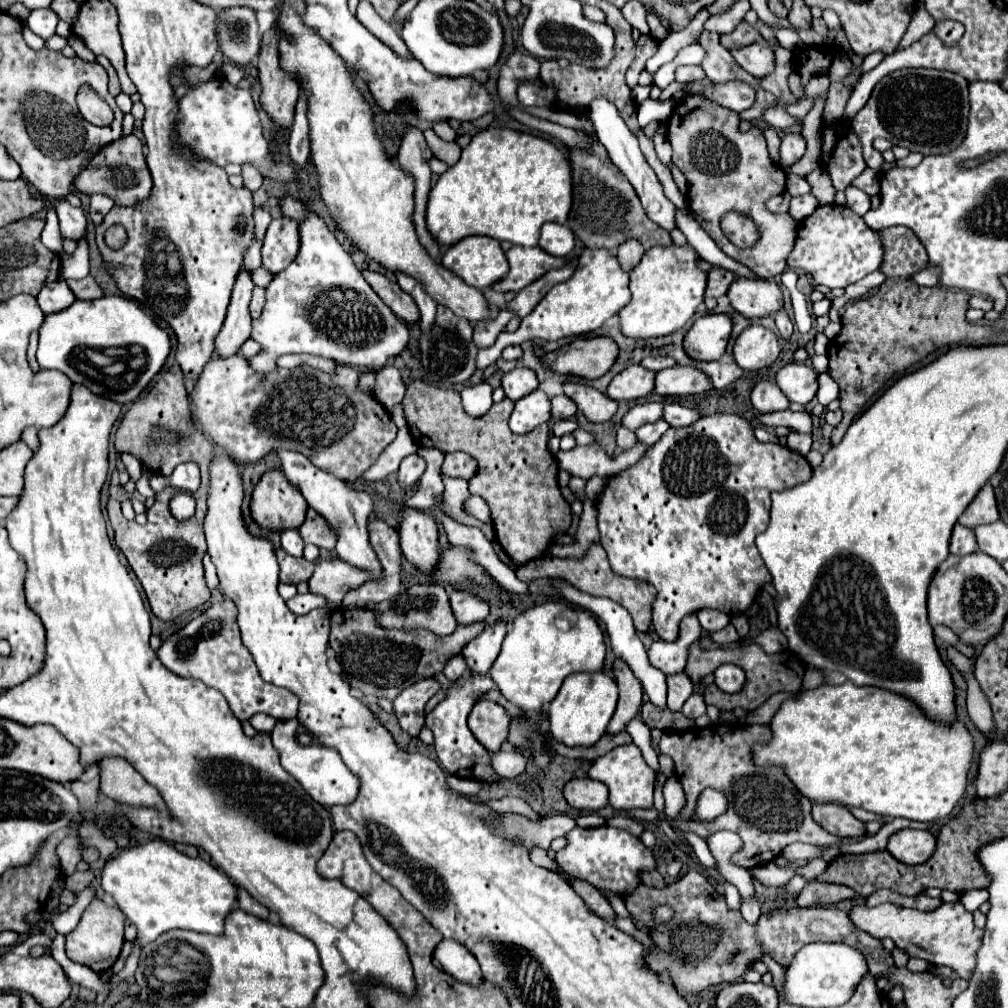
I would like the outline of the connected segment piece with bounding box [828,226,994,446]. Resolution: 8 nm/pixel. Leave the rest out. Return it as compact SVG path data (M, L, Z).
M892 226L880 234L886 250L880 270L888 280L874 296L856 300L846 308L842 314L842 332L838 338L830 340L828 346L828 374L840 386L840 408L844 412L842 422L832 430L832 446L842 440L850 422L862 412L872 394L876 394L894 374L904 372L940 346L962 342L980 344L994 332L990 326L970 324L966 320L971 297L966 292L948 292L940 286L922 288L910 280L912 272L920 272L928 264L926 250L910 228Z

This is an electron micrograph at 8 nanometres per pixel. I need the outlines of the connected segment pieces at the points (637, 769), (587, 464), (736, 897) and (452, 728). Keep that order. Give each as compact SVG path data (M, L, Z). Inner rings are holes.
M626 744L626 746L618 746L614 750L610 750L608 754L604 754L602 758L598 758L592 768L588 770L588 776L592 780L604 782L610 790L610 804L616 810L632 810L632 808L652 808L654 806L654 780L656 780L656 772L644 762L642 752L636 744Z
M592 442L588 446L576 446L568 452L558 452L556 460L562 470L568 470L570 474L588 480L594 474L614 476L620 470L634 466L636 460L640 460L640 456L644 454L644 450L646 448L642 444L636 444L634 448L612 458L606 454L606 450L598 442Z
M726 882L726 902L728 902L728 908L732 910L740 910L740 894L738 890Z
M466 672L464 678L456 680L454 686L448 690L448 696L430 712L426 714L426 728L430 728L434 732L434 746L436 746L436 754L438 760L442 764L442 768L452 774L452 776L460 776L460 778L468 778L468 780L478 780L484 782L488 786L500 784L504 782L504 778L492 768L492 752L488 752L470 732L466 718L472 710L472 706L476 704L476 698L488 690L494 688L494 682L490 676L480 676L474 672Z

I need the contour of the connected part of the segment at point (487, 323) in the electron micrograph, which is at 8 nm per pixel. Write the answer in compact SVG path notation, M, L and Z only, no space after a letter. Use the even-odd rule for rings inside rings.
M500 312L498 318L492 318L492 320L480 320L476 326L474 326L474 340L476 340L476 348L482 350L482 348L490 348L498 334L506 328L506 324L510 322L514 314L512 312Z

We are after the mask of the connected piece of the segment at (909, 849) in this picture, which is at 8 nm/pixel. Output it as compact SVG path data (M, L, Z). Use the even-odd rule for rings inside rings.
M904 828L890 836L886 850L902 864L914 866L914 864L924 864L932 856L934 848L936 848L936 838L932 832Z

